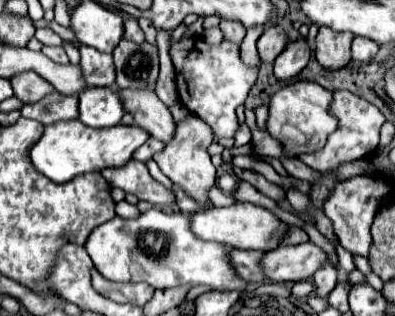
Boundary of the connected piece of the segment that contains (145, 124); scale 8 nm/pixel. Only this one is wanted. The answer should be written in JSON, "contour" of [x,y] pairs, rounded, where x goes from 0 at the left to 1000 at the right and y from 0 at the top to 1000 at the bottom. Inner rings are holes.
{"contour":[[[301,282],[301,294],[311,301],[311,345],[322,345],[322,358],[337,364],[337,383],[347,402],[367,408],[382,434],[428,453],[428,440],[443,421],[443,383],[428,358],[428,345],[418,339],[418,326],[392,301],[392,288],[382,282]]]}

